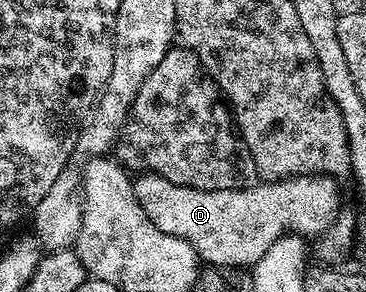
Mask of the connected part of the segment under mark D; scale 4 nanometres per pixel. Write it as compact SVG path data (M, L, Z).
M141 173L135 179L136 195L138 196L138 204L142 204L142 212L146 212L146 216L150 216L150 220L154 220L154 224L158 228L162 228L162 232L166 232L170 236L178 236L182 240L186 240L195 248L197 254L208 266L238 266L241 268L251 268L256 265L258 260L262 260L262 256L266 256L270 244L274 244L283 238L286 234L295 234L297 236L319 236L335 224L340 210L340 188L336 184L337 179L332 176L313 176L310 174L300 174L297 178L283 178L278 182L261 181L259 184L246 188L245 190L195 190L194 188L186 188L174 184L170 180L166 180L157 174Z

